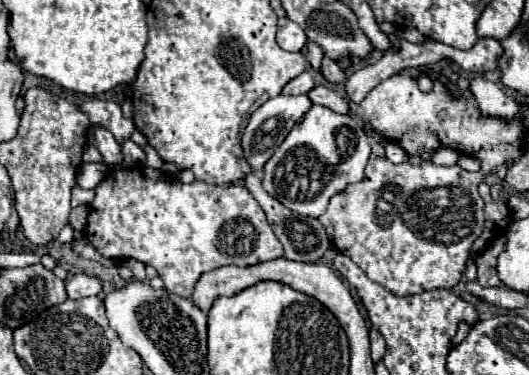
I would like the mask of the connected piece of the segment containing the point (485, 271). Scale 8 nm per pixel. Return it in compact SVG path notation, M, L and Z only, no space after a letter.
M497 240L491 246L483 250L481 256L475 258L477 264L477 282L487 288L487 286L501 286L501 280L497 276L497 256L505 250L505 240Z

